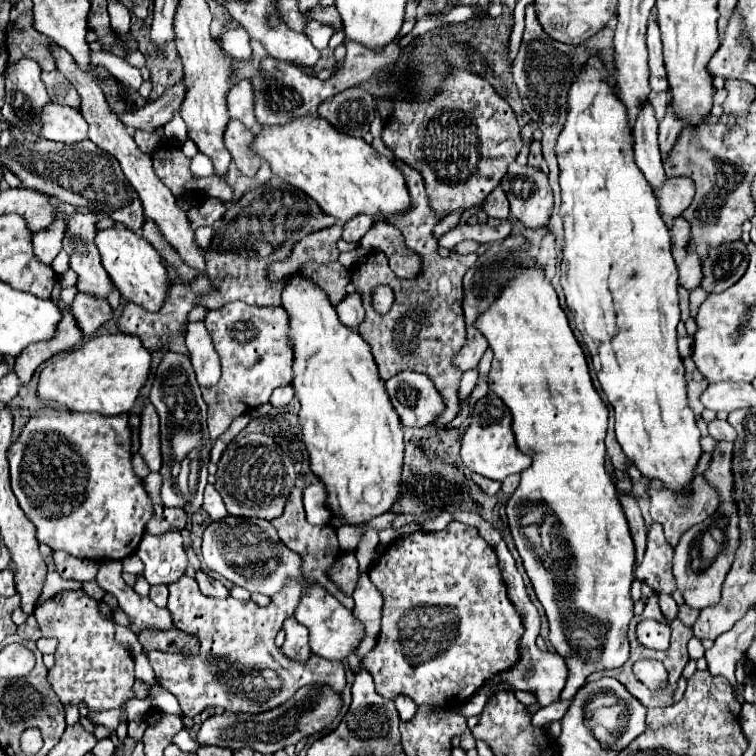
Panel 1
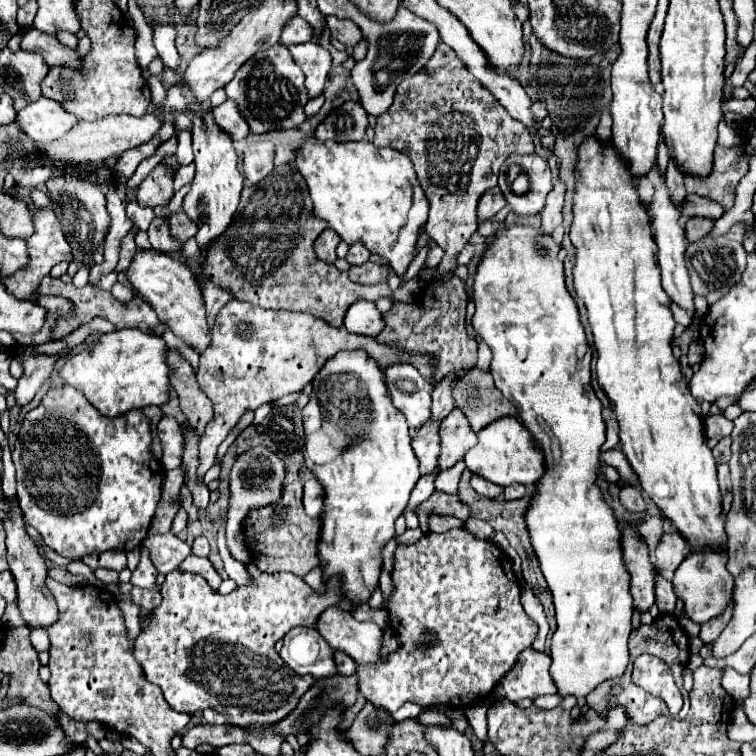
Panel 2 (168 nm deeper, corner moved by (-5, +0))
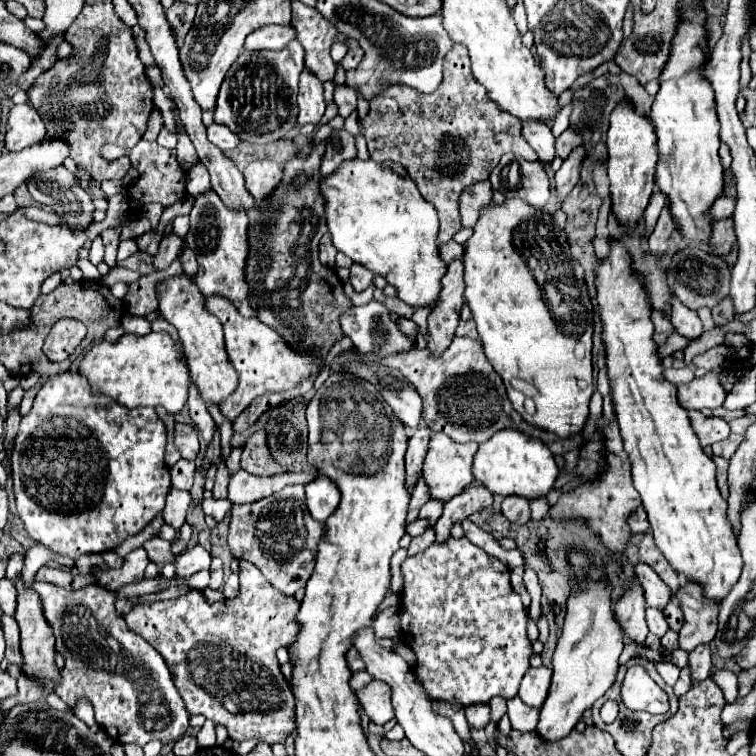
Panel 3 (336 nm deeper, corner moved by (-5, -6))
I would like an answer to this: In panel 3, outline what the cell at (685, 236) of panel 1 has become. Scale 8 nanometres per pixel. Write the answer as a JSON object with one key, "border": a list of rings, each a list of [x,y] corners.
{"border":[[[720,219],[712,225],[712,253],[714,255],[728,255],[736,245],[736,233],[734,233],[734,221],[732,219]]]}

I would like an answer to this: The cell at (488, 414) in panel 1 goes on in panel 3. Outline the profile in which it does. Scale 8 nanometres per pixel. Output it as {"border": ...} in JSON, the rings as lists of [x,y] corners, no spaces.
{"border":[[[502,429],[498,431],[498,435],[492,435],[478,447],[474,455],[474,477],[490,493],[502,497],[520,495],[530,501],[536,497],[544,497],[554,487],[558,467],[554,455],[540,439],[532,439],[516,429]]]}

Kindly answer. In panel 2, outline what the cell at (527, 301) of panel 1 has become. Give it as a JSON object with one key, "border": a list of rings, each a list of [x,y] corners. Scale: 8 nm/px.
{"border":[[[510,227],[496,233],[474,277],[476,313],[472,325],[480,339],[492,349],[494,359],[490,373],[496,387],[514,403],[522,425],[532,433],[534,443],[546,459],[544,475],[534,485],[524,519],[556,607],[558,629],[550,643],[550,673],[560,695],[586,697],[598,683],[620,677],[626,671],[628,635],[632,631],[632,595],[630,573],[626,573],[628,569],[622,555],[622,533],[614,509],[604,501],[604,493],[596,483],[602,465],[600,447],[606,441],[606,421],[602,417],[602,403],[590,385],[592,351],[578,317],[578,307],[564,285],[560,247],[552,241],[546,233],[530,227]]]}

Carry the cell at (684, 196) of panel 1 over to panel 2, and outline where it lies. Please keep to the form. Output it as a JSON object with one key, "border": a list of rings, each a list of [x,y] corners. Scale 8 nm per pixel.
{"border":[[[686,195],[686,199],[682,201],[682,217],[690,219],[690,217],[708,217],[708,219],[718,219],[724,213],[724,209],[700,195]]]}

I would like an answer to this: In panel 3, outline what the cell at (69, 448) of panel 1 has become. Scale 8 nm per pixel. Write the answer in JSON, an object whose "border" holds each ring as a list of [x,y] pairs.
{"border":[[[64,371],[56,373],[46,379],[42,389],[38,391],[34,405],[28,415],[20,421],[20,431],[16,435],[16,445],[12,453],[12,479],[14,479],[14,495],[16,495],[16,509],[20,519],[26,525],[28,535],[34,541],[44,543],[48,549],[68,555],[72,559],[78,559],[84,553],[104,553],[120,545],[124,539],[140,533],[166,505],[166,495],[170,491],[170,471],[164,461],[164,447],[166,447],[166,427],[162,419],[158,417],[156,409],[126,409],[118,405],[114,399],[108,399],[106,395],[94,395],[90,389],[90,383],[80,371]]]}

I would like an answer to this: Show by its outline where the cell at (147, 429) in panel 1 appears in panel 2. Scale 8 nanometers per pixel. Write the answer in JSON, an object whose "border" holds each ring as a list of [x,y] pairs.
{"border":[[[162,417],[158,423],[158,437],[162,443],[162,467],[166,471],[176,469],[182,457],[182,435],[178,431],[178,421],[174,417]]]}

